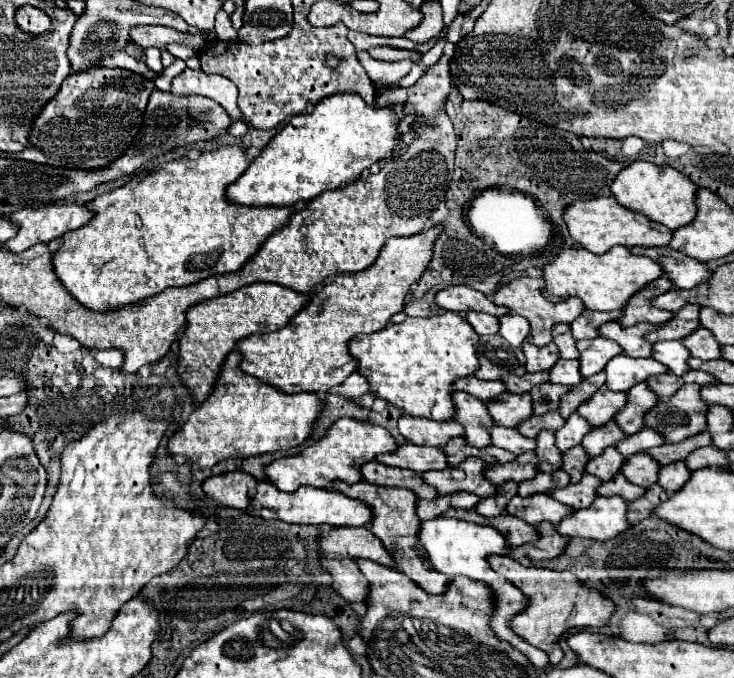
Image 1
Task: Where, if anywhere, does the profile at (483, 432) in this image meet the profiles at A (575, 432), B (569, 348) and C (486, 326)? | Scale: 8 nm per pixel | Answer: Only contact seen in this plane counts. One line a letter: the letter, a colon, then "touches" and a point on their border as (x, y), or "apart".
A: apart
B: apart
C: apart

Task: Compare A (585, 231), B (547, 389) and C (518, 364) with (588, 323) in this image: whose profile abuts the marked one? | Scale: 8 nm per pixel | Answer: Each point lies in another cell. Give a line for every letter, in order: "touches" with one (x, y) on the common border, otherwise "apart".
A: apart
B: apart
C: apart

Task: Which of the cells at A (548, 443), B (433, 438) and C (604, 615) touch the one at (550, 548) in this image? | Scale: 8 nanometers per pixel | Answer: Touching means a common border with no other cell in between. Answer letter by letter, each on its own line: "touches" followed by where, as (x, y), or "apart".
A: apart
B: apart
C: touches (513, 558)

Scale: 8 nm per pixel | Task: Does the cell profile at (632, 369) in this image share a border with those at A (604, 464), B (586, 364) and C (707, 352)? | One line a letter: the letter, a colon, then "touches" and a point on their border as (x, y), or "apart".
A: apart
B: touches (611, 360)
C: apart

